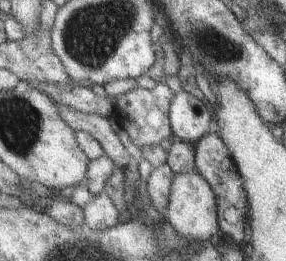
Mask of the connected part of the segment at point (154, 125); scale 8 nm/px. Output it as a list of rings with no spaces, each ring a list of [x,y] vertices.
[[[165,82],[150,89],[136,85],[125,94],[115,96],[115,108],[112,117],[121,128],[126,130],[136,151],[139,148],[144,148],[144,146],[160,145],[165,138],[173,139],[168,118],[168,109],[172,98],[174,98],[174,92]]]

